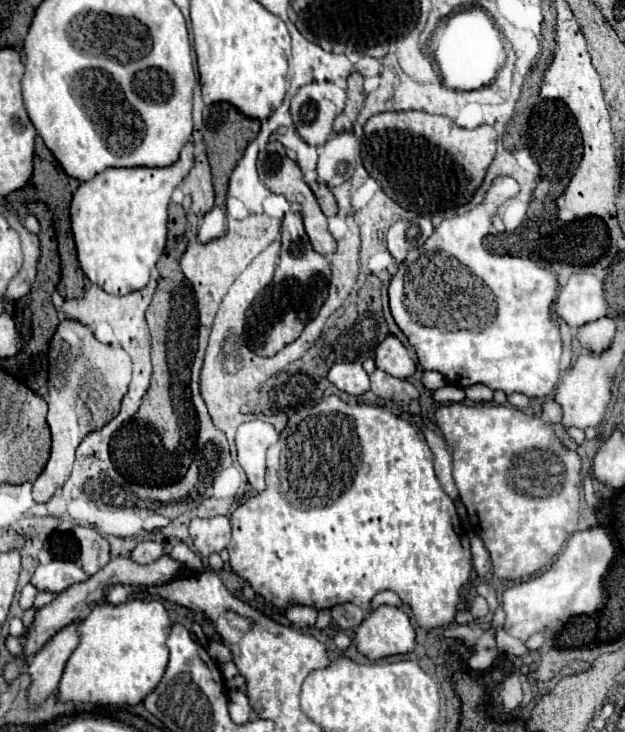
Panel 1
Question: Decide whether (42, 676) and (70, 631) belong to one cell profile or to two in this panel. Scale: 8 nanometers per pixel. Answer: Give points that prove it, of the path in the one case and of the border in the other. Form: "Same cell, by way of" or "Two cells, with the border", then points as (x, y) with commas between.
Same cell, by way of (56, 655)

